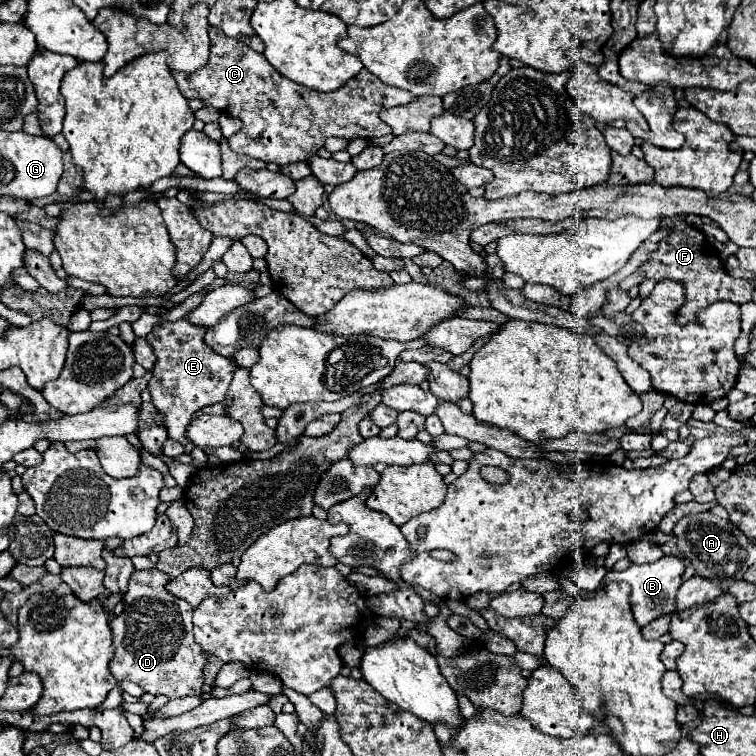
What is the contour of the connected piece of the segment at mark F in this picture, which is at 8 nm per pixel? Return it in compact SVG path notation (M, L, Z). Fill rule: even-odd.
M673 216L673 218L663 218L661 226L673 226L673 232L659 242L657 250L649 254L649 260L639 266L639 270L645 272L645 278L655 278L655 280L679 280L683 282L687 290L687 300L679 310L679 324L687 324L689 320L695 320L697 310L719 302L719 300L729 300L733 304L745 304L751 300L753 284L741 278L733 278L725 272L725 264L719 258L717 250L707 242L705 234L693 226L689 226L683 216Z

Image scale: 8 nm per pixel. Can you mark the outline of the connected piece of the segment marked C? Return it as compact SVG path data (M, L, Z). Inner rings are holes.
M209 26L209 38L211 56L201 70L191 74L173 72L179 90L189 100L199 98L203 104L239 118L243 126L229 138L231 150L263 162L273 162L277 166L301 162L311 154L317 154L331 136L345 140L371 140L391 134L391 128L379 118L379 112L383 108L407 104L415 98L411 92L383 84L365 68L335 92L309 90L289 78L283 78L263 54L251 50L237 38L227 36L223 30Z

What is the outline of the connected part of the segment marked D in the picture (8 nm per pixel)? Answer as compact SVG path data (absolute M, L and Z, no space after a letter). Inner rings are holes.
M157 568L135 570L129 578L127 592L123 596L125 608L109 622L115 644L109 670L119 682L129 680L153 696L165 694L171 700L201 696L201 670L207 662L207 654L197 648L193 640L193 608L187 602L173 598L173 594L165 590L167 582L169 576Z

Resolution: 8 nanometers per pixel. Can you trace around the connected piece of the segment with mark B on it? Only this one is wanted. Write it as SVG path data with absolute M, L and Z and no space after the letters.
M673 554L673 556L663 556L661 560L651 562L651 564L631 564L623 572L607 572L607 578L603 580L603 584L613 582L613 580L627 582L631 586L631 608L633 608L635 622L639 626L647 626L655 618L659 618L663 614L673 614L677 610L675 596L677 596L679 586L683 584L683 580L681 580L683 570L685 570L683 556Z

